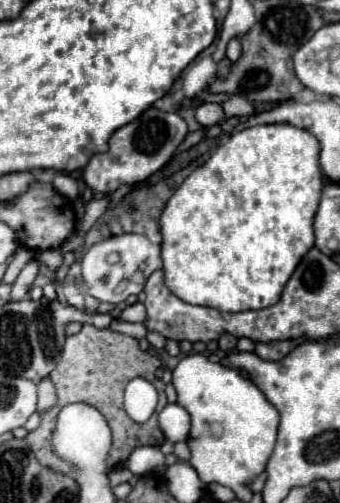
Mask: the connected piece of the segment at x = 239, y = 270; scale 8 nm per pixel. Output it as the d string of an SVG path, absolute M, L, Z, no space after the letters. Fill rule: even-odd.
M277 123L277 125L255 125L251 129L233 133L227 141L223 141L217 151L199 165L171 195L167 201L163 213L161 213L161 259L163 259L163 275L165 285L171 289L173 295L177 295L181 301L191 305L205 305L219 311L247 311L247 309L265 309L279 301L281 291L285 283L289 281L291 273L295 271L301 257L313 247L313 215L317 213L317 203L321 199L321 187L323 187L323 173L317 163L317 139L309 135L309 131L301 131L297 127L289 127L289 123Z

